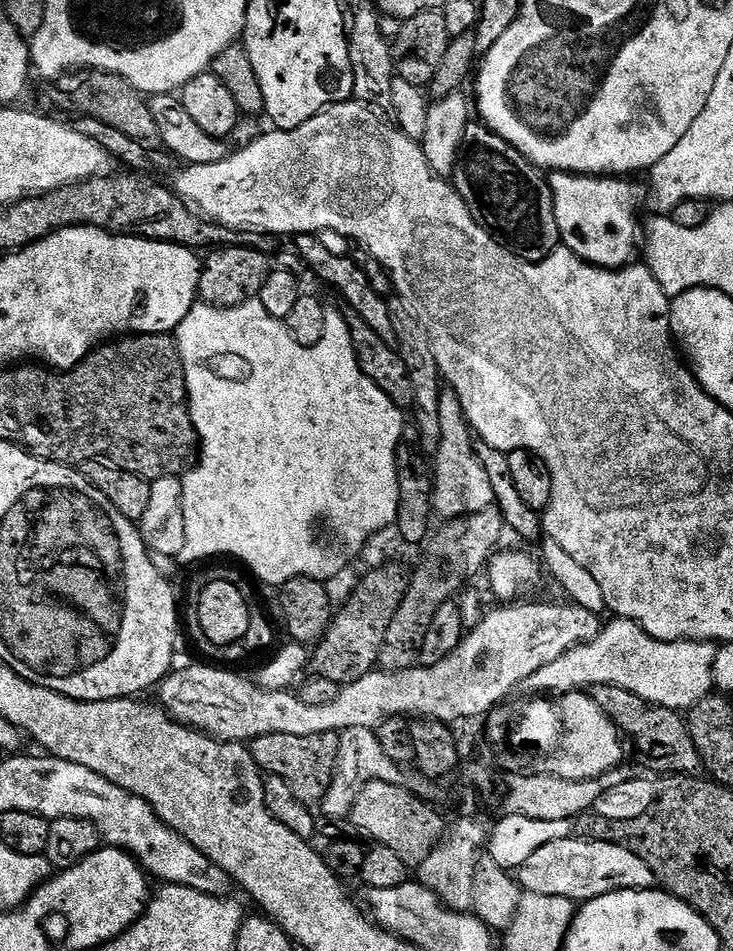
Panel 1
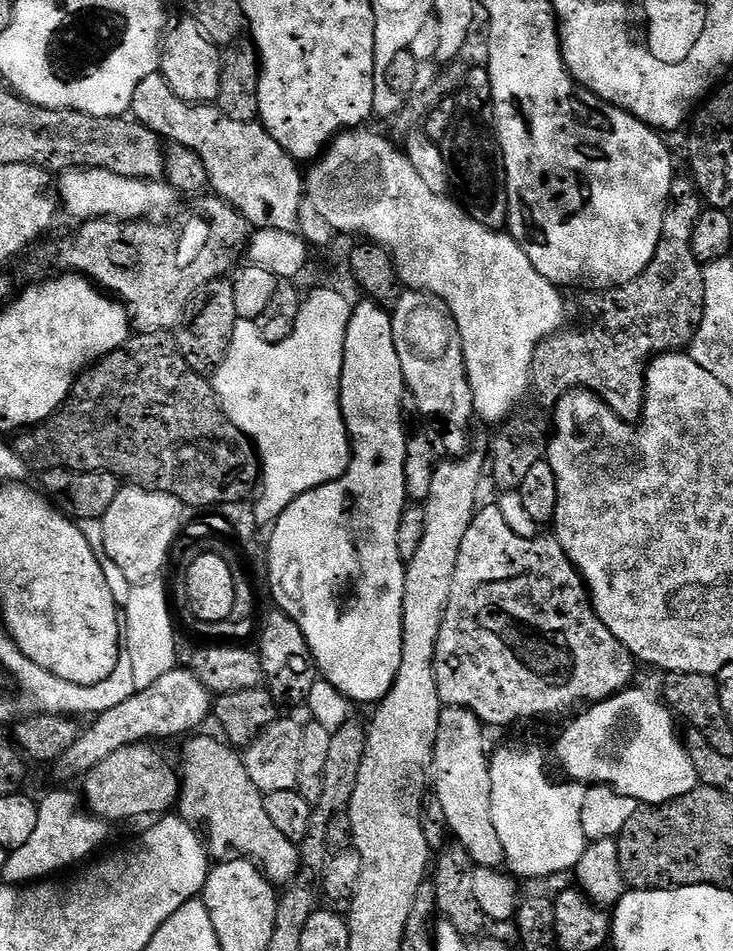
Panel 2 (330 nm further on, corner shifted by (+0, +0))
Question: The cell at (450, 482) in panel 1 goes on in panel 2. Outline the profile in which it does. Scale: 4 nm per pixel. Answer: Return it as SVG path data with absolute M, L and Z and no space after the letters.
M404 290L390 315L394 350L398 350L398 362L402 362L407 391L414 394L416 412L428 423L428 440L437 453L445 457L463 458L469 455L468 443L472 440L472 420L476 411L464 365L462 338L458 334L454 314L450 314L450 306L429 292Z

